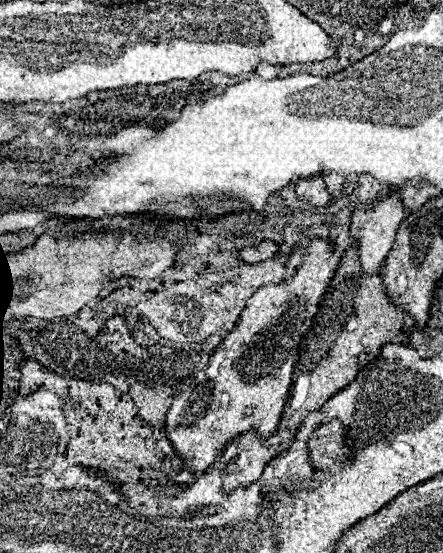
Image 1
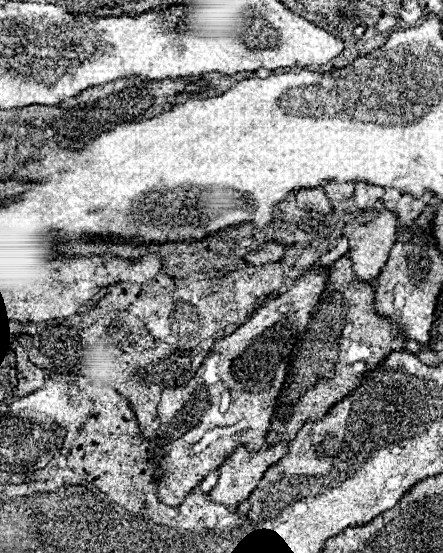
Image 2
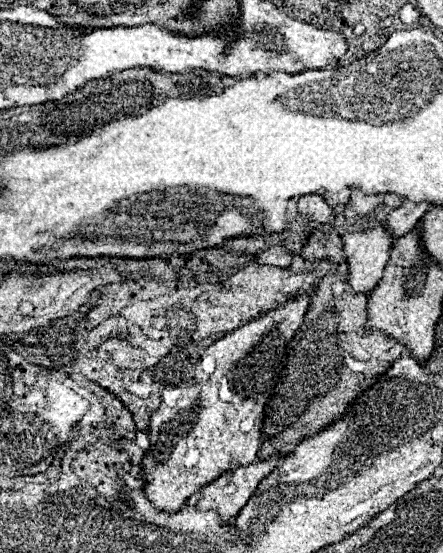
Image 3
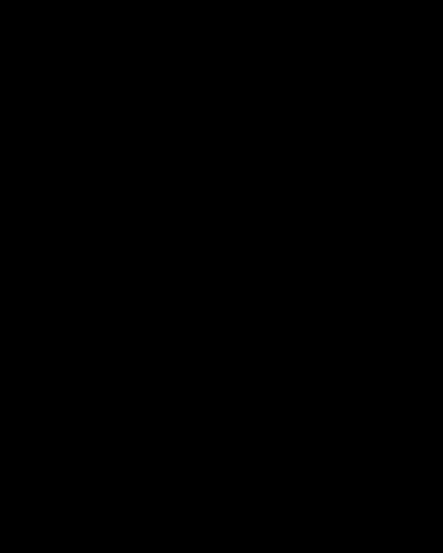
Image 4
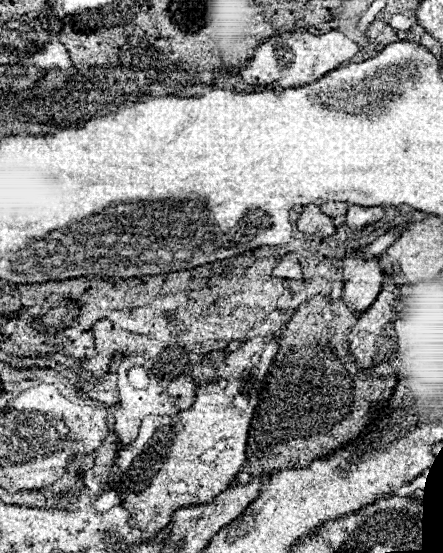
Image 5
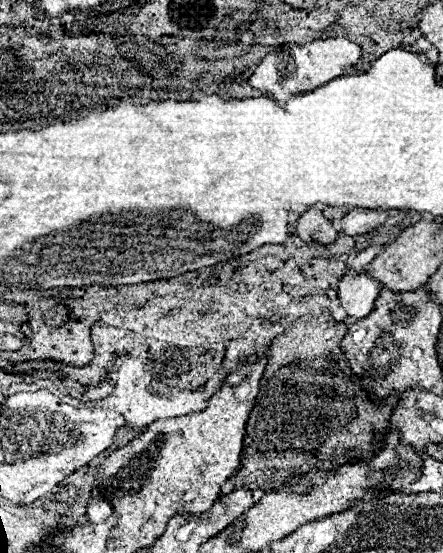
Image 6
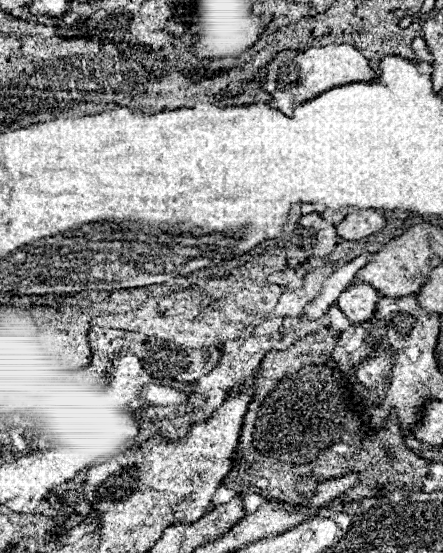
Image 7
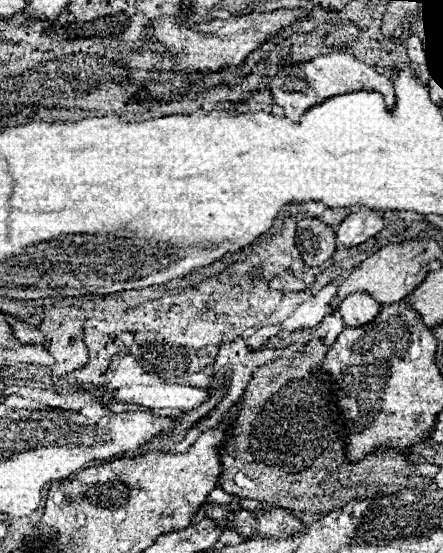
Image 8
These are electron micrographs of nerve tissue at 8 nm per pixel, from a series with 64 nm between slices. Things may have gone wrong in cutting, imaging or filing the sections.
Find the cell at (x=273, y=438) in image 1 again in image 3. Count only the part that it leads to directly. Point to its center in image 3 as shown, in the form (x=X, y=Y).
(x=229, y=495)

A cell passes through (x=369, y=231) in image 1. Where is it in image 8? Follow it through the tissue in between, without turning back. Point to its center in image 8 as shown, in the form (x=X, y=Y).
(x=357, y=310)

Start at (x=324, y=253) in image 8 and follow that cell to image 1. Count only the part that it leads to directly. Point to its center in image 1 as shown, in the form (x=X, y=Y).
(x=313, y=191)

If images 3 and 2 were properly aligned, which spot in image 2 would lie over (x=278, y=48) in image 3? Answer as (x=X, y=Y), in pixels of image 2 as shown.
(x=278, y=48)

